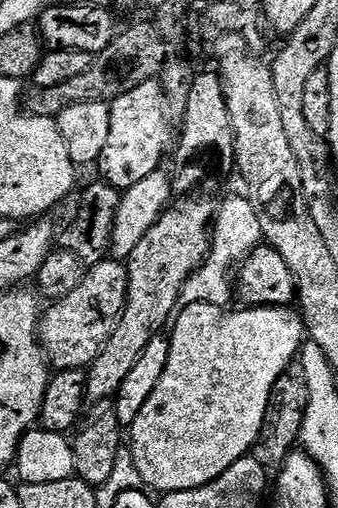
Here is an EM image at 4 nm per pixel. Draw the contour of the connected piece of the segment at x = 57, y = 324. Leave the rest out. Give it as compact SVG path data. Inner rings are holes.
M108 260L90 267L81 284L77 284L77 289L69 292L69 296L50 303L42 311L39 341L48 363L56 371L87 370L97 356L101 356L123 315L128 288L126 265L119 260Z

